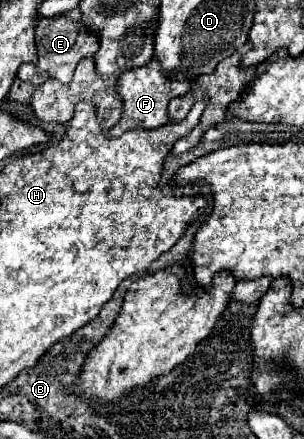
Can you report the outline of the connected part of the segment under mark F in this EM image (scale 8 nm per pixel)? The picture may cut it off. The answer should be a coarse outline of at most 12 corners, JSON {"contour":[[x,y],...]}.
{"contour":[[157,64],[119,76],[121,120],[107,132],[151,130],[167,122],[169,100],[191,84]]}

